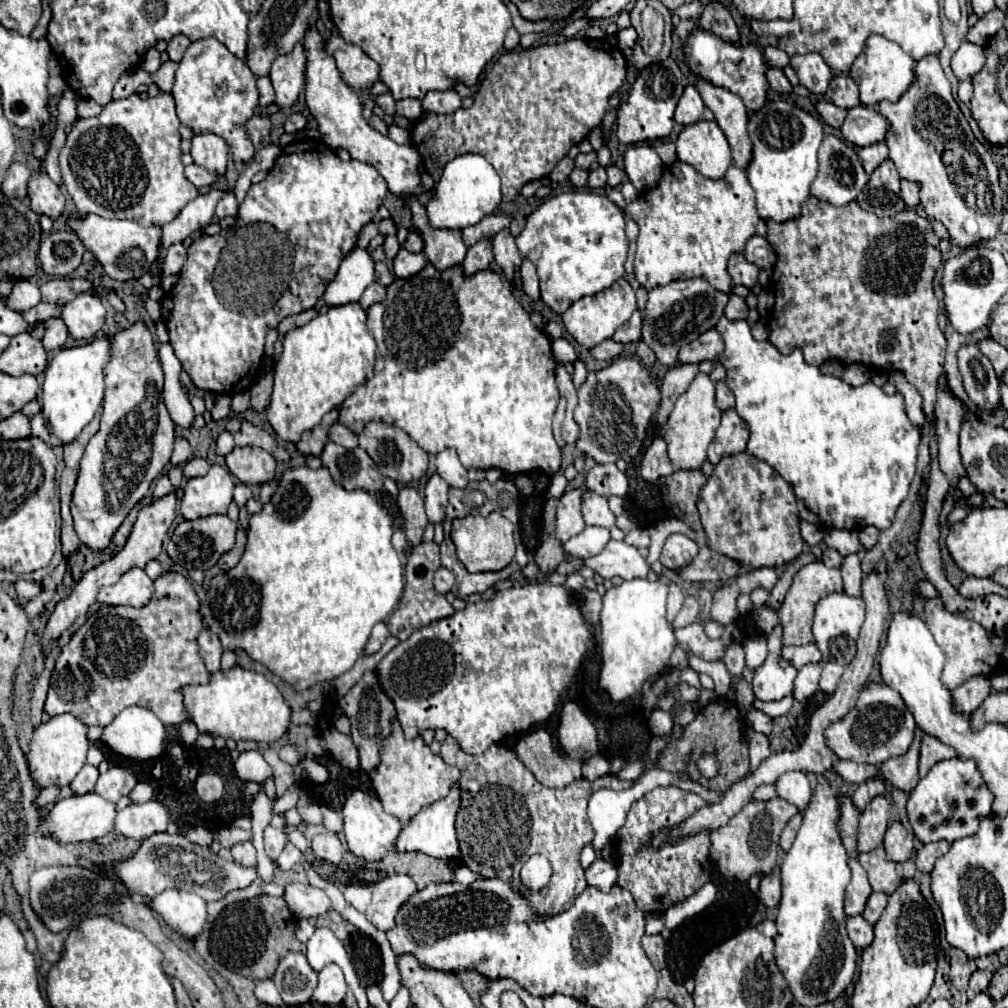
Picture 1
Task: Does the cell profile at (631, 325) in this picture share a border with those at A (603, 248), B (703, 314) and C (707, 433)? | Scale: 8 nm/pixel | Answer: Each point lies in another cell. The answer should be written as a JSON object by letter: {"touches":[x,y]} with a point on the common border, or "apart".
{"A":"apart","B":{"touches":[641,325]},"C":"apart"}

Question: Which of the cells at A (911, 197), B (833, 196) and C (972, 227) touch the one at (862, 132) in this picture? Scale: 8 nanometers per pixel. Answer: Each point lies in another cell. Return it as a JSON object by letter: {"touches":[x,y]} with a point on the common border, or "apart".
{"A":"apart","B":{"touches":[848,142]},"C":{"touches":[887,120]}}

